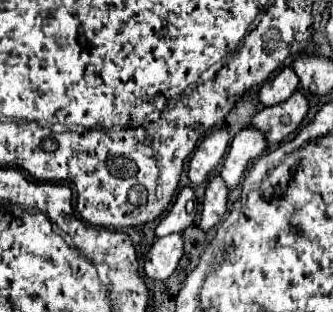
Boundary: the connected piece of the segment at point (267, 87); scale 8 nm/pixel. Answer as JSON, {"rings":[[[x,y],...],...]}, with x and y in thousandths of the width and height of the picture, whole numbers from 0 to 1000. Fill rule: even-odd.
{"rings":[[[841,218],[841,231],[781,282],[781,327],[793,340],[841,333],[895,288],[895,269],[901,256],[877,218]]]}

